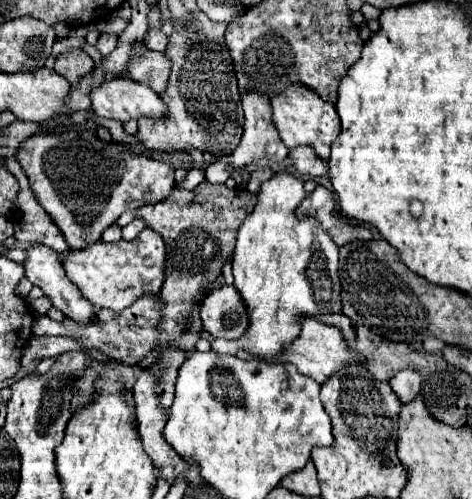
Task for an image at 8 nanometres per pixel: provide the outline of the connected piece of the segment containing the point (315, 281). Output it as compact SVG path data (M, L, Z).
M277 173L273 179L263 183L259 191L259 201L253 213L243 221L237 233L237 247L233 255L233 277L235 289L239 291L243 303L247 305L249 327L243 337L235 341L211 341L211 351L217 355L235 355L237 351L247 351L249 355L273 361L281 351L285 351L301 333L301 321L307 317L317 317L325 313L341 313L341 283L339 283L339 251L331 237L319 227L317 219L297 219L295 209L303 201L303 181L287 173Z

